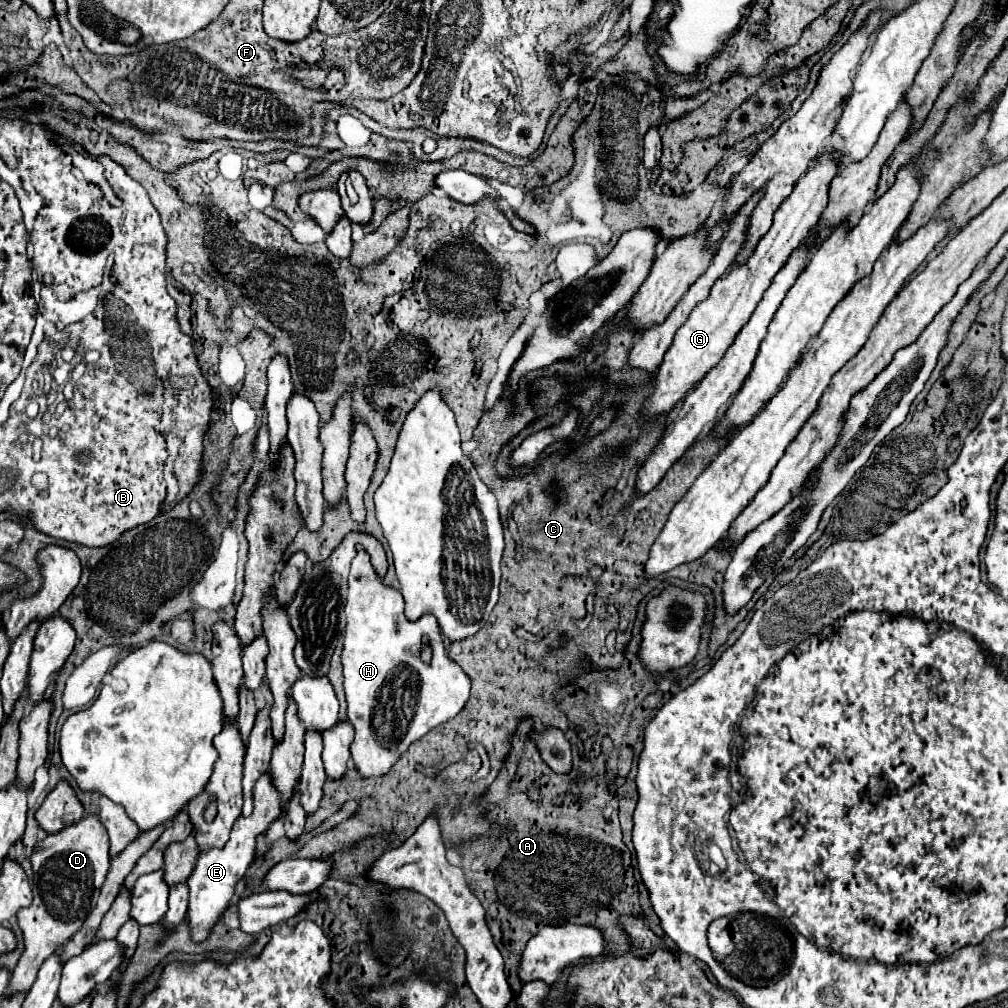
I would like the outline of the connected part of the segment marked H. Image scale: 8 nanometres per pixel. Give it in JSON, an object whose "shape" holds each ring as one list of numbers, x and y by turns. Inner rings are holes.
{"shape":[[361,547,351,562,345,614,345,696,347,716,355,726,351,756,361,776,381,776,391,770,411,742,465,708,471,682,463,668,447,656,437,618,425,614,417,622,407,620,401,592,377,576,370,556],[423,638,429,640,433,650,429,664,421,660]]}

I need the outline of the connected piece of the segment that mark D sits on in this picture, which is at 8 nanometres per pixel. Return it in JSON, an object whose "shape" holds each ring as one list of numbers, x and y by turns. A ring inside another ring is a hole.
{"shape":[[97,814,81,818,77,824,63,828,61,832,45,836,31,854,33,864,33,904,17,912,19,928,23,930,25,950,11,972,7,994,29,992,35,982,41,964,65,944,87,920,89,912,97,906,105,872,109,872,109,840,105,826]]}

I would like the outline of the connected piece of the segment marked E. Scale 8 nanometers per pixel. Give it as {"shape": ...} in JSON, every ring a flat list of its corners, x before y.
{"shape":[[269,772,261,774,261,778,257,780,255,788,253,788,253,800,255,800,255,808,253,814,249,818,239,816,237,824,233,824,231,828,231,838,227,840,227,844,219,850,219,848,209,848,205,852,199,852,197,862,195,862,195,870,187,880,189,886,189,910,187,910,187,918,191,924,191,936,195,942,205,940,207,934,211,932,213,924,217,922,217,918,227,910,233,892,235,892,235,884,239,882,239,878,243,878,245,870,253,864,255,860,255,850,257,850,257,838,261,834,267,832,267,828,279,820,279,816,283,814,281,810,281,796,277,796,277,788,273,788,273,778,269,776]]}

